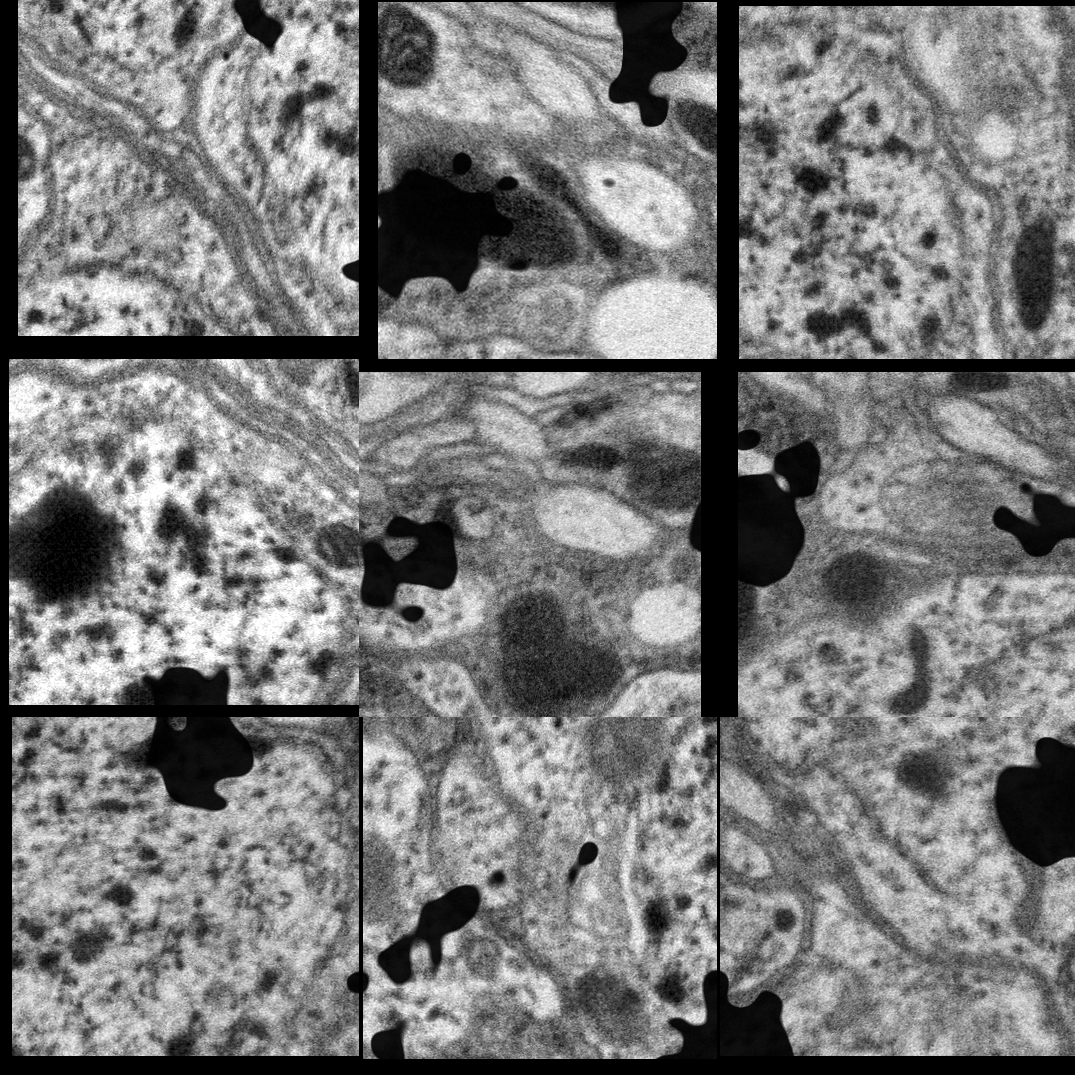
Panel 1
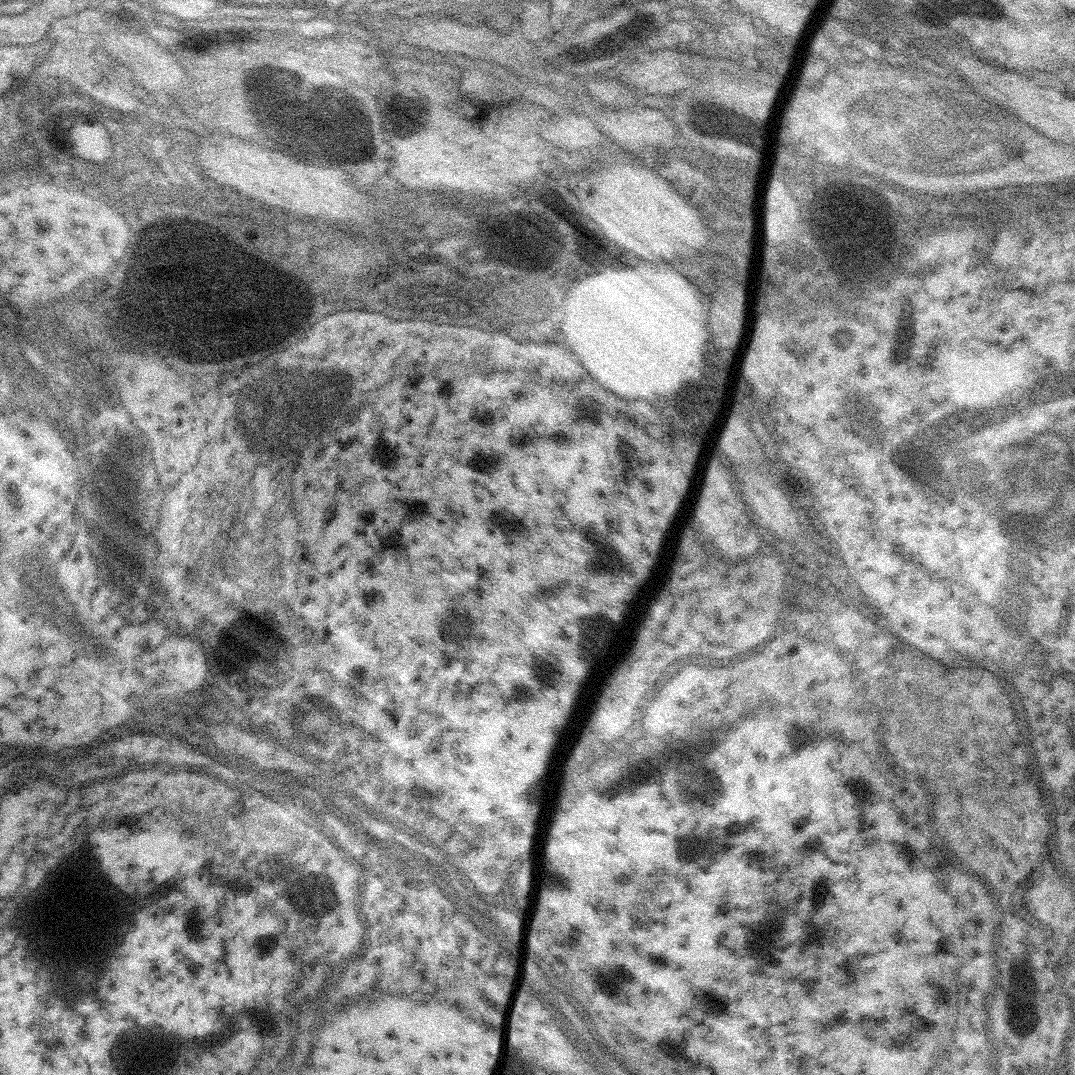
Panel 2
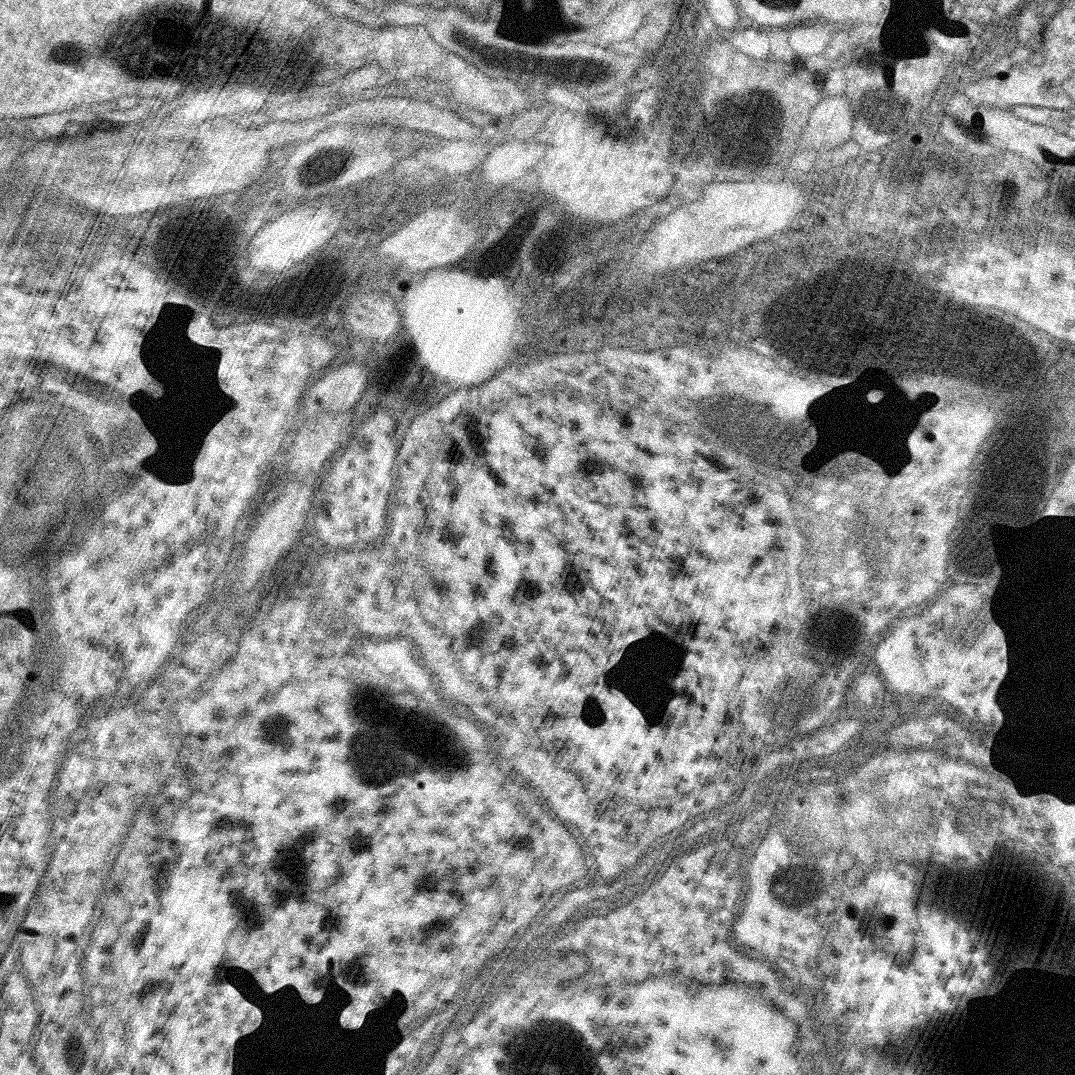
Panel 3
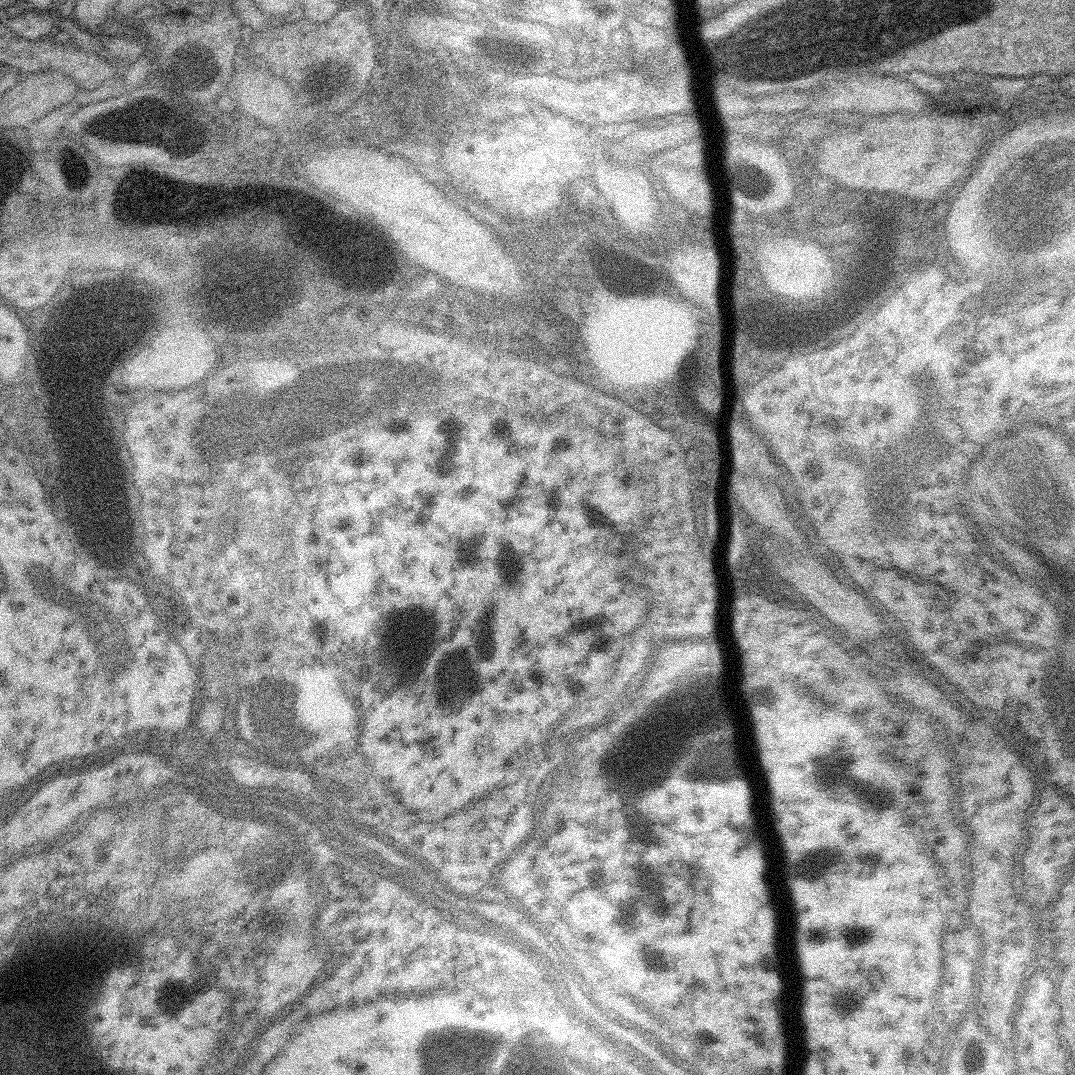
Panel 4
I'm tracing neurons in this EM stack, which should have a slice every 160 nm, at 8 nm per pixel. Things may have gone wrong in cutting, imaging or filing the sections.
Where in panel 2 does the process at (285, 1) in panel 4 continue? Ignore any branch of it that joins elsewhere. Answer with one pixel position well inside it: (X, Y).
(187, 2)

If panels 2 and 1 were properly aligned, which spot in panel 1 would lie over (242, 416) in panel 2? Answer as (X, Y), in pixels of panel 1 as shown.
(577, 757)

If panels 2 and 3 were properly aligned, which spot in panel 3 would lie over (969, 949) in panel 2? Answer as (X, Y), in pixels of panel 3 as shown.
(118, 965)

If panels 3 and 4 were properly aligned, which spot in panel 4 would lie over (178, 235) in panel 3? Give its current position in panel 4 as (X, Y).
(881, 230)

